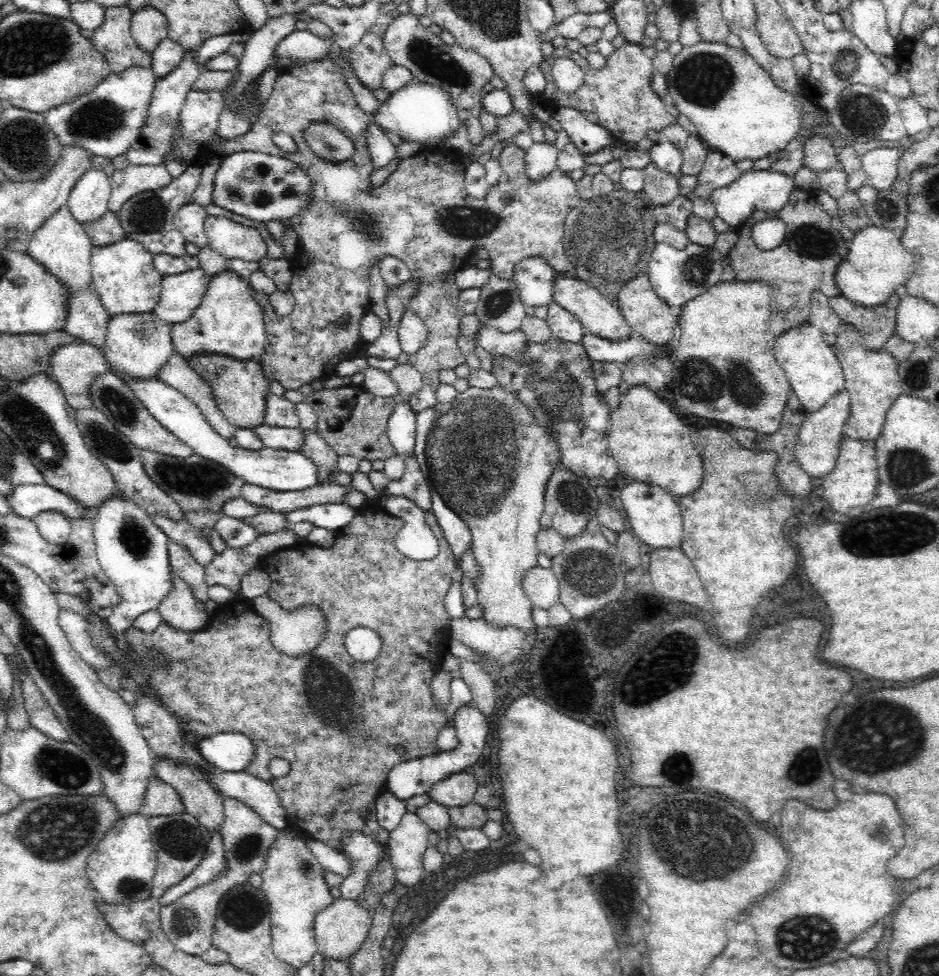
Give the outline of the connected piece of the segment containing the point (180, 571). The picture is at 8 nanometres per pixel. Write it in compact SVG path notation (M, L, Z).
M169 541L168 565L174 576L182 579L190 589L196 600L206 602L208 598L208 585L205 581L205 568L196 563L186 549Z

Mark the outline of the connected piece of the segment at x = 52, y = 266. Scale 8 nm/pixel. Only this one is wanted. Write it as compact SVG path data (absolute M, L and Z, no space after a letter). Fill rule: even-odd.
M64 206L56 214L47 218L34 233L26 253L56 277L62 283L62 287L66 287L66 320L63 331L88 345L101 349L107 338L110 316L97 295L91 277L92 249L88 233L70 215L68 207Z

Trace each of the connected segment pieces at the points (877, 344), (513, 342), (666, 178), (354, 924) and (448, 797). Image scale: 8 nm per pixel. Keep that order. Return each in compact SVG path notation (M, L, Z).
M895 291L884 304L870 308L853 303L842 294L829 297L829 303L844 323L854 325L861 334L863 345L877 351L886 345L896 332L896 313L901 294L901 291Z
M478 322L479 330L473 335L473 343L476 346L482 346L492 357L500 357L506 354L506 357L514 356L518 350L522 350L527 342L526 336L522 330L513 332L499 332L494 326L488 326Z
M652 161L643 168L643 173L643 191L654 205L668 204L678 196L678 178L672 173L660 171Z
M336 898L332 900L332 904L324 906L314 916L313 931L317 951L320 951L320 954L328 959L347 960L363 946L370 926L370 915L365 908L362 908L355 900Z
M460 770L450 774L448 778L437 782L428 793L431 800L444 806L460 807L473 802L473 796L477 791L478 781L469 770Z

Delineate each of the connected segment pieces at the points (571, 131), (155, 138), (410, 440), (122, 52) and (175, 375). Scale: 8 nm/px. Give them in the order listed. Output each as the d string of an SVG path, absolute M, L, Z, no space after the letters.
M572 106L556 108L552 110L551 116L560 122L561 128L566 130L568 137L574 141L574 146L584 152L584 156L617 144L604 127L590 123Z
M190 48L190 50L185 51L184 58L176 68L172 68L162 78L157 78L139 139L125 152L129 162L138 166L142 166L142 164L149 164L150 166L152 164L162 164L164 154L172 146L174 128L176 128L176 122L178 122L187 92L200 76L200 73L202 73L202 69L197 61L197 49Z
M410 399L395 405L392 415L386 422L386 435L394 454L402 458L413 455L416 442L417 414L410 407Z
M127 6L105 10L104 22L92 35L92 46L104 55L112 73L130 67L152 68L152 55L138 47L131 35L131 16Z
M174 352L168 364L160 370L160 381L177 388L186 399L198 406L208 424L227 441L235 435L232 426L217 408L208 384L185 362L185 358Z

